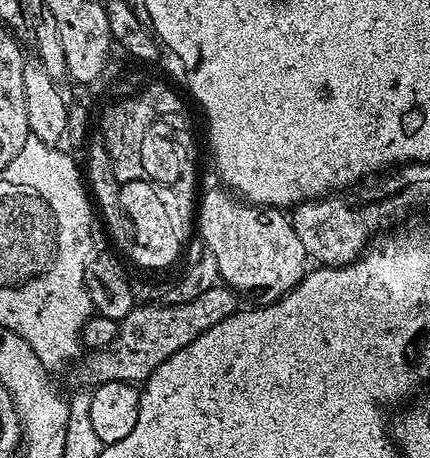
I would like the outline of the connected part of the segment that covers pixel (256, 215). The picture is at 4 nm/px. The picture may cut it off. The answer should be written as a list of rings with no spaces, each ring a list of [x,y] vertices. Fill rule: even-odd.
[[[217,186],[212,188],[204,197],[198,200],[198,230],[204,239],[203,247],[214,254],[218,262],[221,281],[233,292],[244,296],[256,306],[274,304],[281,300],[286,293],[299,286],[306,275],[306,267],[309,263],[304,252],[302,241],[294,230],[291,219],[281,209],[271,206],[257,206],[237,198],[231,191]]]

